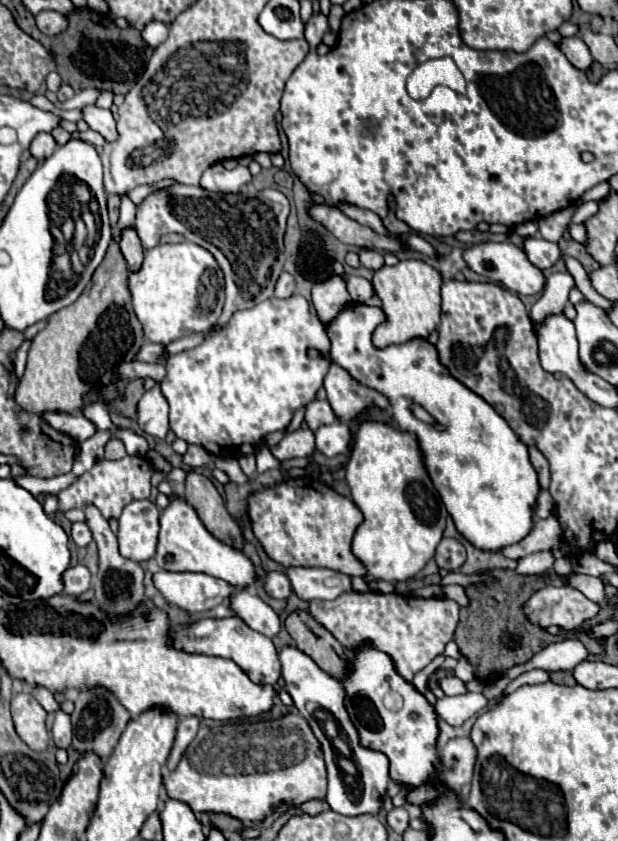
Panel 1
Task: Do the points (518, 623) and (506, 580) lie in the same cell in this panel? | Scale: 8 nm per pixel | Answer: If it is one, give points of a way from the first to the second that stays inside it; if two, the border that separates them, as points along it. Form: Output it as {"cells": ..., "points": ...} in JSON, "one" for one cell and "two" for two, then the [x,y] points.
{"cells":"one","points":[[513,602]]}

